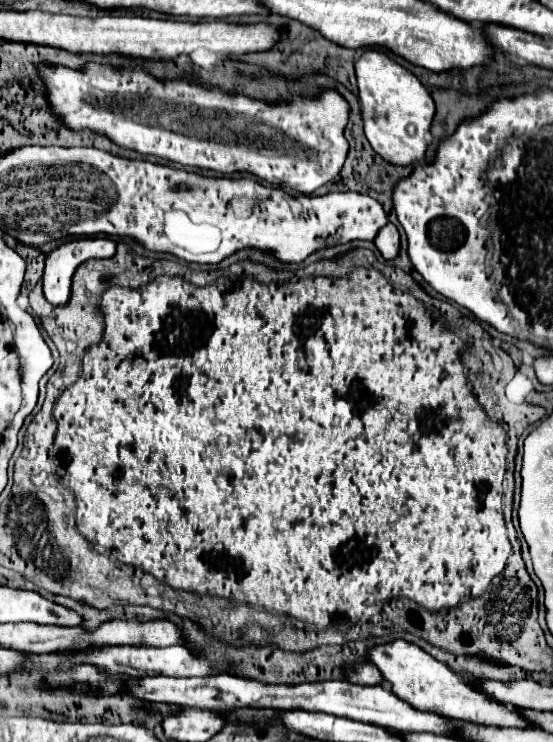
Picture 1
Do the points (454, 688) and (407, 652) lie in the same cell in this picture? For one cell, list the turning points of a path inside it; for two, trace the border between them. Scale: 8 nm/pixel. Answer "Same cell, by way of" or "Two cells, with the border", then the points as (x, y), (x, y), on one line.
Same cell, by way of (431, 673)

